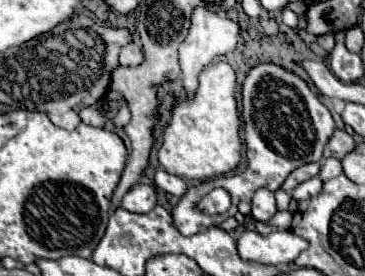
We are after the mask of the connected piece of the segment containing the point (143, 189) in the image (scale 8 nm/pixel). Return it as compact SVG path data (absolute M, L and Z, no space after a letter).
M135 184L121 200L121 206L129 212L137 212L137 214L145 214L149 212L157 202L155 190L153 186L147 184Z

